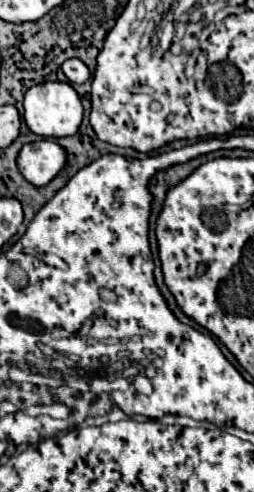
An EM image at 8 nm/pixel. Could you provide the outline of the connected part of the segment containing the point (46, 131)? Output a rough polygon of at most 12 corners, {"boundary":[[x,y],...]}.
{"boundary":[[42,82],[24,98],[28,128],[74,136],[82,102],[68,82]]}

